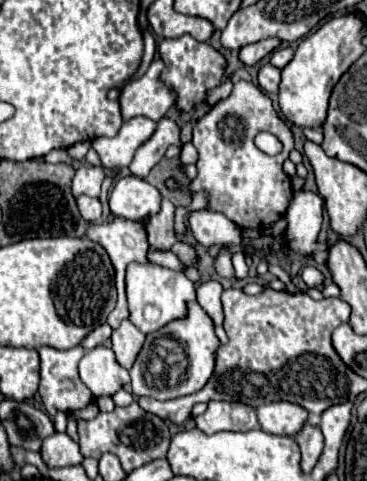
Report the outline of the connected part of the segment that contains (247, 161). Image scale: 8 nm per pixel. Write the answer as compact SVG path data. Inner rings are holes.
M246 80L236 82L232 94L196 122L192 144L198 150L196 178L186 186L170 178L166 180L166 188L186 190L190 194L206 192L208 210L224 214L242 230L266 230L284 216L288 204L292 202L294 188L290 176L282 170L282 162L294 148L294 138L286 120L276 114L272 100L256 84ZM262 130L280 138L284 146L280 154L268 156L254 146L254 136Z

